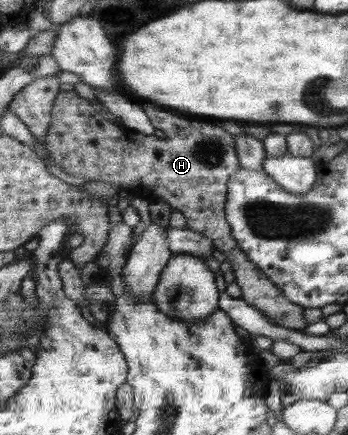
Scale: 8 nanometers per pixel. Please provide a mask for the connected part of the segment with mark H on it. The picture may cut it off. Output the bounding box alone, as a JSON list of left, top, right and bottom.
[46,92,309,331]

